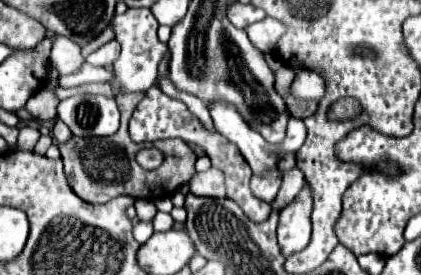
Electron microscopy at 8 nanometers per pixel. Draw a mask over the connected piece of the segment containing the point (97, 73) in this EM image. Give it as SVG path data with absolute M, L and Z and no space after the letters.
M83 63L79 71L71 73L71 75L63 75L59 77L59 85L61 87L77 87L83 83L95 83L95 81L109 81L113 77L111 71L103 69L103 67L91 67L89 63Z

